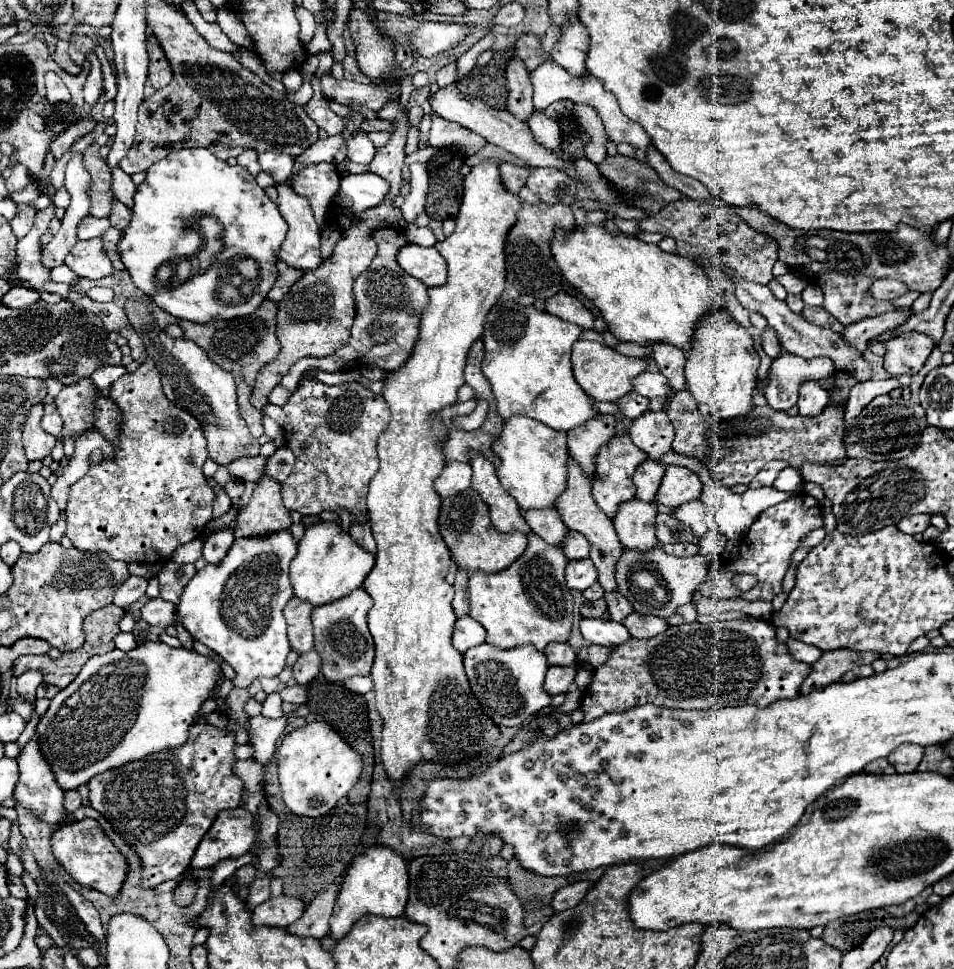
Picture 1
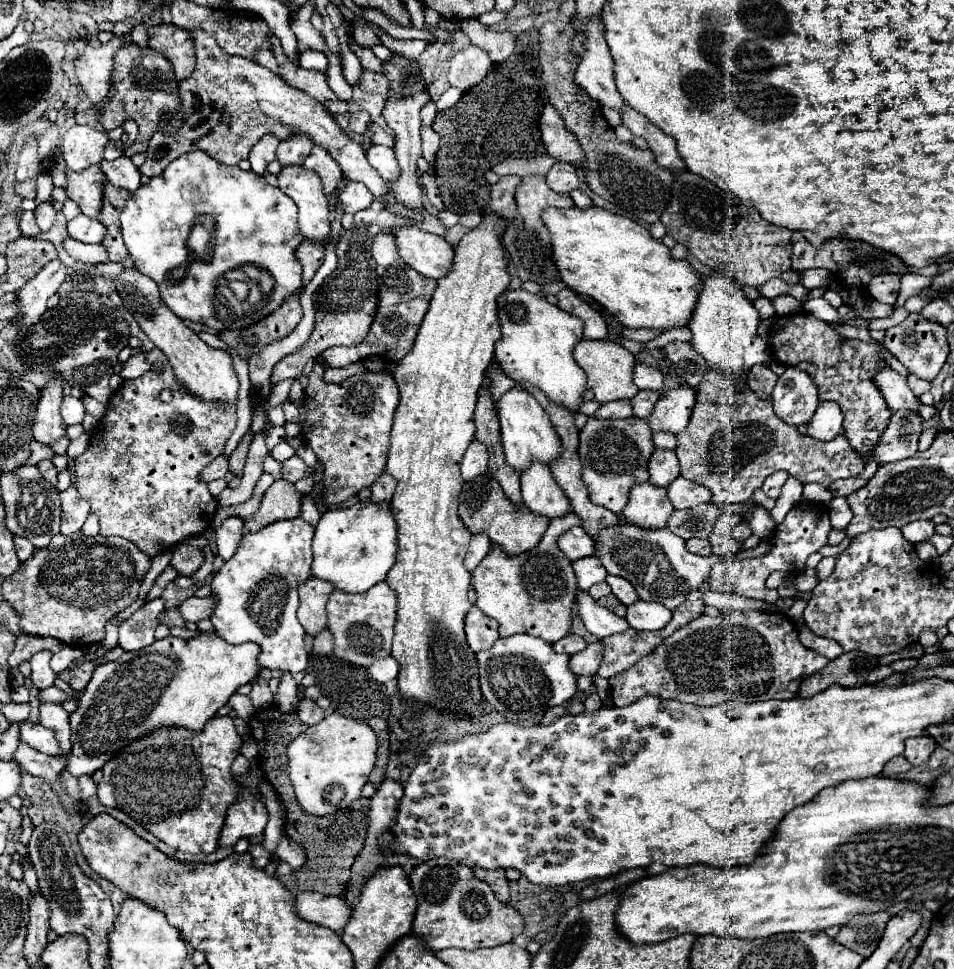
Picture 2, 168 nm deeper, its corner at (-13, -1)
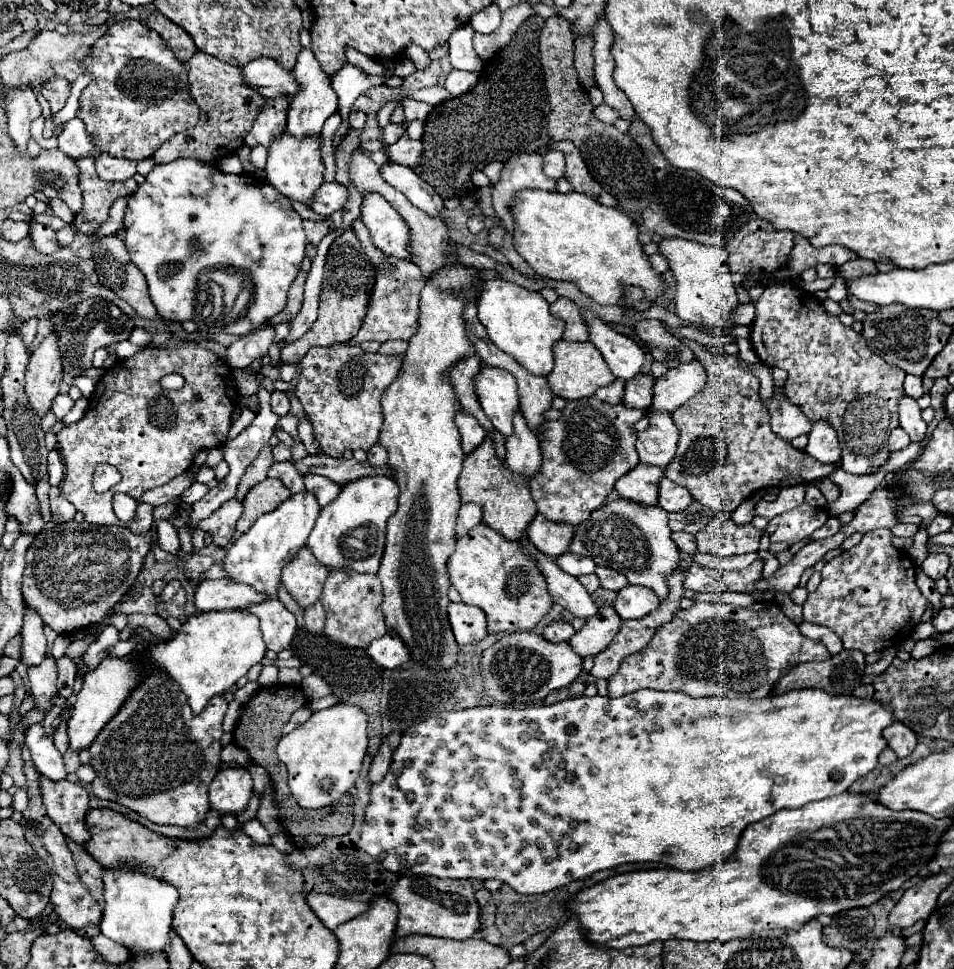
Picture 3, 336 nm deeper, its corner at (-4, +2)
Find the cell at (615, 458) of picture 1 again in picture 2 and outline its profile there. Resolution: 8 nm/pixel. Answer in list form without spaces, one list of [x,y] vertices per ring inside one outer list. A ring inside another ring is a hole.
[[[588,416],[588,422],[580,430],[578,456],[582,462],[582,480],[588,488],[590,502],[620,514],[628,502],[630,486],[648,480],[648,460],[652,448],[652,430],[646,418],[630,416],[622,420],[602,420]]]

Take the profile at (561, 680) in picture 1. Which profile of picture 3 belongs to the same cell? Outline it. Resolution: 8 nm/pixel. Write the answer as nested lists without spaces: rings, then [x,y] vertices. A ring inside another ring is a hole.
[[[601,607],[599,613],[593,619],[587,619],[585,627],[571,637],[569,645],[577,655],[581,655],[581,659],[593,657],[611,643],[611,639],[619,631],[619,625],[621,625],[621,619],[615,613],[615,609]]]

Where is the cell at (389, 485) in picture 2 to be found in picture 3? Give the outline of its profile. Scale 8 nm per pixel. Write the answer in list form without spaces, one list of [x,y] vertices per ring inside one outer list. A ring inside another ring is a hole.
[[[377,443],[377,445],[373,445],[369,451],[367,451],[367,463],[371,465],[371,467],[383,467],[383,465],[387,465],[387,451]]]

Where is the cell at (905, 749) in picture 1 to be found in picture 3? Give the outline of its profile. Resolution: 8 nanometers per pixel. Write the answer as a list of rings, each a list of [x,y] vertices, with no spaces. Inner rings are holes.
[[[895,721],[891,727],[883,729],[883,737],[887,739],[889,747],[897,753],[899,759],[911,755],[915,745],[917,745],[917,735],[909,727],[899,723],[899,721]]]

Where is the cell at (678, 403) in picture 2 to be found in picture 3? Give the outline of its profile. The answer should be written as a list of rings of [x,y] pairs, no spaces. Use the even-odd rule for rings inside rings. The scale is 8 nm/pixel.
[[[697,359],[691,363],[677,365],[677,367],[669,369],[663,377],[655,379],[653,403],[649,409],[673,413],[687,399],[691,399],[695,393],[699,393],[705,381],[707,381],[705,369]]]

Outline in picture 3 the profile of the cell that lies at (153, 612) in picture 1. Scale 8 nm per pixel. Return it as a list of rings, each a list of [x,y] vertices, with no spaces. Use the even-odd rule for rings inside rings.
[[[231,579],[217,581],[201,581],[195,589],[195,607],[197,611],[227,611],[241,609],[249,603],[259,603],[263,595],[259,595],[253,587],[243,583],[233,583]]]

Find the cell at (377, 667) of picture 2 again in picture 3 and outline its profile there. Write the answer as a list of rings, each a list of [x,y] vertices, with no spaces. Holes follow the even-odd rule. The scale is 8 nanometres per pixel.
[[[383,635],[375,639],[367,647],[367,655],[371,655],[371,659],[375,659],[375,663],[383,669],[393,669],[409,661],[409,651],[405,643],[399,641],[399,637],[395,635]]]

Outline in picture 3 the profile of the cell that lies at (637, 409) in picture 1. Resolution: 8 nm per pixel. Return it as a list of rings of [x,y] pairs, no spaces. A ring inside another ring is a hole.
[[[641,373],[625,383],[623,405],[631,409],[649,409],[653,397],[653,377]]]

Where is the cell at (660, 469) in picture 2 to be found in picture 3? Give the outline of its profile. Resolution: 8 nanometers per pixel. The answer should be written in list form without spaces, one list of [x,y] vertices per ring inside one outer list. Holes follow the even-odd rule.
[[[647,411],[651,417],[651,425],[647,431],[639,433],[637,453],[643,465],[667,467],[675,457],[679,431],[669,413],[663,411]]]

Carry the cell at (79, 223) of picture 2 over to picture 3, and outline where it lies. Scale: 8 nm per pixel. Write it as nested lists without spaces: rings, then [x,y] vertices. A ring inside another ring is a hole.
[[[65,225],[63,229],[57,231],[57,241],[61,247],[69,247],[73,243],[73,239],[75,239],[75,231],[71,225]]]

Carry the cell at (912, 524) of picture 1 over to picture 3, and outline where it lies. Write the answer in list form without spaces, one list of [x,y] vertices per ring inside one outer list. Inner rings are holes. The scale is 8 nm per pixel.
[[[897,523],[891,529],[891,533],[893,533],[893,537],[913,537],[917,533],[917,529],[919,529],[919,525],[913,525],[913,523]]]

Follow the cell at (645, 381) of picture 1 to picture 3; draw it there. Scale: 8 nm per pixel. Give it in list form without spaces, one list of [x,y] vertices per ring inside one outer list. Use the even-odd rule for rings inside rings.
[[[581,311],[587,325],[589,325],[589,341],[603,353],[609,369],[617,379],[629,381],[635,375],[643,371],[645,353],[643,349],[629,337],[613,331],[607,327],[605,321],[601,321],[597,315],[589,311]]]

